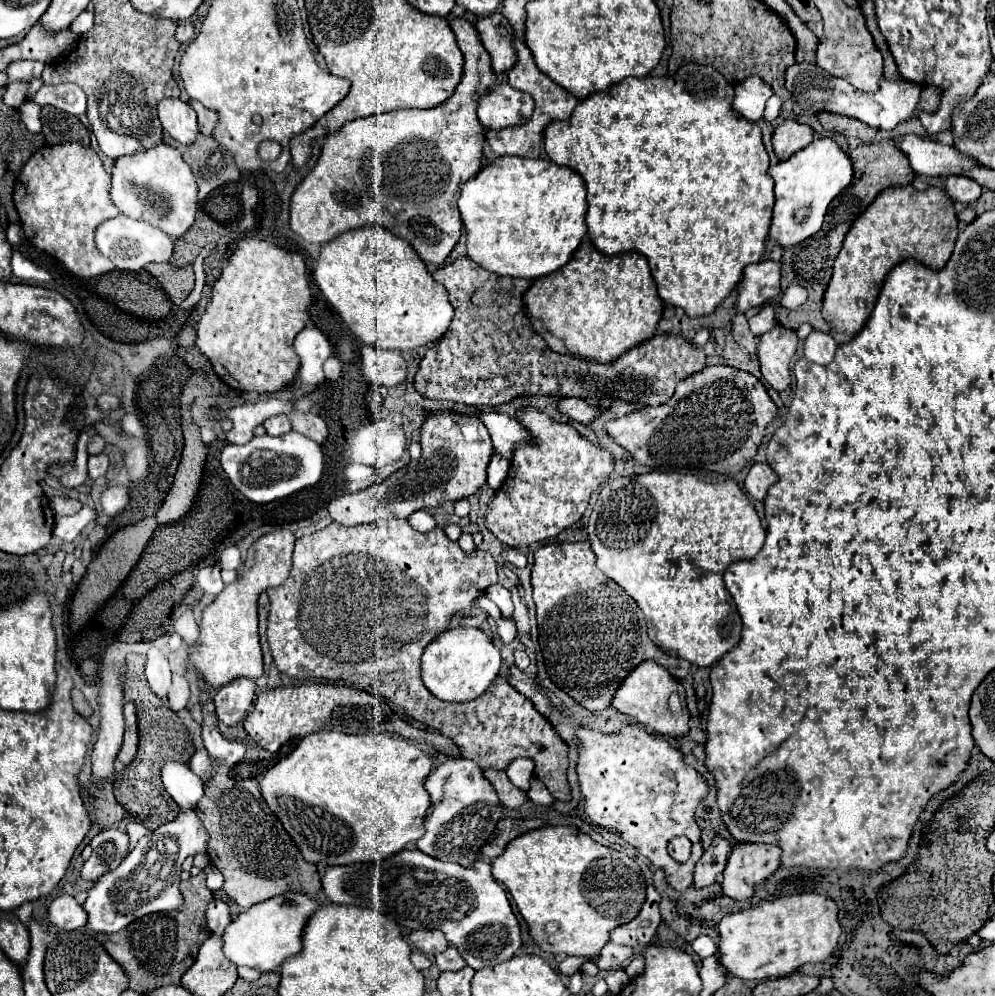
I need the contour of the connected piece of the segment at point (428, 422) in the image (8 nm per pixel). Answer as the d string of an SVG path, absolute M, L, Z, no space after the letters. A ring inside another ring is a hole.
M450 408L430 410L422 422L422 428L420 428L420 444L422 444L422 458L418 462L404 466L402 470L398 470L390 478L382 480L380 484L374 484L374 486L364 488L360 492L346 494L346 496L332 500L328 504L328 512L330 512L332 520L342 524L342 526L356 526L356 524L376 522L376 518L390 518L390 516L408 518L416 510L434 508L434 506L440 506L442 502L448 502L448 500L456 502L460 498L466 498L486 484L486 468L488 468L488 462L494 454L494 448L492 448L492 440L488 436L488 430L484 428L484 424L480 424L480 420L476 420L468 414L458 416L458 412L450 410Z

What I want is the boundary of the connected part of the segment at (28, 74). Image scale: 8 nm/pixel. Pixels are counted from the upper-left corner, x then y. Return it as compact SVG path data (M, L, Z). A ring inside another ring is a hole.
M30 60L30 62L12 62L12 64L8 64L8 68L6 68L6 74L8 74L8 78L10 78L10 82L30 82L30 80L34 80L34 78L40 78L40 74L42 74L42 70L44 70L44 64L42 62L34 62L34 60Z

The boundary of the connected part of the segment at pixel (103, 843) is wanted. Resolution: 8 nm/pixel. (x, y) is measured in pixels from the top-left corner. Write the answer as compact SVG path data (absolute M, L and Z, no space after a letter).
M102 830L90 842L92 856L84 862L80 876L88 882L100 880L104 874L120 866L128 856L128 834L120 830Z

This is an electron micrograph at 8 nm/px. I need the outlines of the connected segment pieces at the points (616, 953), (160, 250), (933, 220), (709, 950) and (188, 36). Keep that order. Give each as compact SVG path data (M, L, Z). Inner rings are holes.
M608 942L602 948L600 960L596 964L598 964L600 970L616 970L616 968L628 964L632 960L632 956L634 956L632 948L628 948L628 946L616 946L616 944Z
M118 214L96 228L96 246L106 258L112 260L118 270L134 272L146 268L146 264L152 262L168 262L174 250L174 240L166 232L144 220L132 220L124 214Z
M914 186L884 190L846 234L824 294L822 316L838 346L850 342L864 328L884 278L894 266L904 260L916 260L930 270L942 270L954 250L956 236L958 220L954 204L942 188L928 188L926 192Z
M698 936L694 942L692 942L692 948L694 952L704 960L708 956L714 956L718 952L718 944L714 942L714 938L710 936Z
M180 22L178 30L176 30L176 40L178 42L188 42L194 38L194 26L192 22Z

